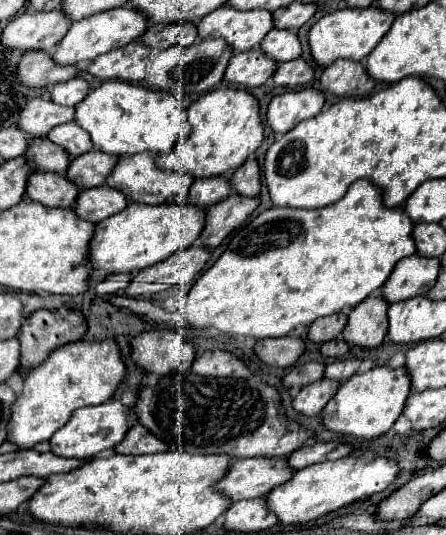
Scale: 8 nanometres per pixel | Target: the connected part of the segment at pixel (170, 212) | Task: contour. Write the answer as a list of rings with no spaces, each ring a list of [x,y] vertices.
[[[188,202],[174,204],[128,204],[122,212],[96,224],[96,234],[90,242],[90,264],[94,268],[106,270],[110,274],[120,272],[140,272],[156,262],[166,260],[180,248],[190,246],[202,232],[206,210],[192,206]]]

